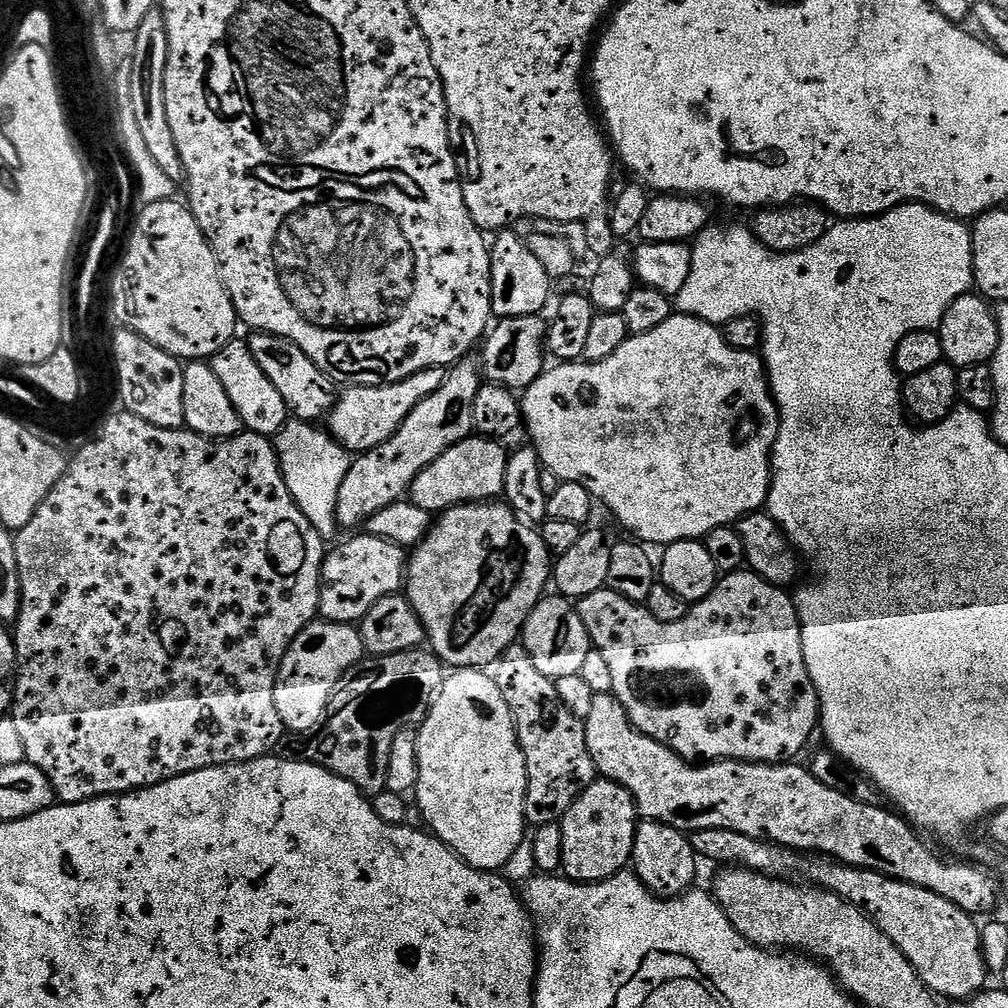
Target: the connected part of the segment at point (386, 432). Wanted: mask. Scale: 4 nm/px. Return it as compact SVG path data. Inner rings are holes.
M443 368L422 370L418 374L410 374L410 378L402 378L402 382L383 384L382 386L348 386L339 393L336 407L332 409L326 420L326 428L337 444L343 444L349 453L369 452L382 442L386 442L406 422L410 410L418 406L418 402L426 402L438 386L442 386L446 375Z

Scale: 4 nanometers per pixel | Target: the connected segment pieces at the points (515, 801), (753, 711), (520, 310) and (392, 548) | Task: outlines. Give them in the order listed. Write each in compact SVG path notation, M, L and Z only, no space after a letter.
M458 668L445 679L428 716L418 728L418 782L414 800L422 810L424 824L464 863L481 872L496 872L510 861L526 833L524 799L528 793L528 775L510 706L506 706L495 675L486 673L479 668Z
M751 570L729 572L717 579L716 589L705 598L695 601L678 622L663 624L648 612L647 607L632 604L622 594L614 594L607 586L599 588L594 594L584 596L578 601L578 611L582 622L592 639L595 651L606 658L610 665L610 674L614 677L611 695L624 707L630 722L642 734L662 742L674 750L682 759L689 762L715 762L718 760L746 760L749 764L782 764L792 762L808 744L812 731L817 731L820 723L820 695L814 690L814 682L806 670L806 658L802 654L802 630L796 613L795 599L777 584L766 582Z
M504 230L491 241L492 253L492 299L493 317L505 320L506 318L526 318L527 316L539 316L545 310L544 307L553 299L553 277L546 274L546 266L530 254L527 243L512 233L512 230Z
M361 534L324 557L320 571L319 619L355 625L383 596L395 596L406 584L406 552L393 540Z

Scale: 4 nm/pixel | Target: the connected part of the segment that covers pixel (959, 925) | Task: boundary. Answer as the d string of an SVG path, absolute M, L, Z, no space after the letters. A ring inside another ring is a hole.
M698 830L691 833L690 839L692 849L696 851L696 855L701 861L713 860L714 863L720 864L719 866L749 868L751 872L757 872L775 880L792 882L799 878L809 885L824 889L826 892L833 892L847 904L852 904L858 910L862 910L865 916L871 918L880 927L882 934L886 934L886 938L890 938L890 942L894 942L894 946L898 946L898 950L902 950L902 954L920 976L920 981L937 997L949 996L953 1002L959 1002L975 996L987 985L984 983L990 978L990 971L985 964L984 950L980 941L981 925L975 924L972 921L975 919L958 906L954 906L954 902L926 890L922 886L908 884L905 880L895 880L874 870L841 864L819 854L801 855L793 848L787 848L781 844L771 844L758 838L746 838L746 834L738 834L734 830Z

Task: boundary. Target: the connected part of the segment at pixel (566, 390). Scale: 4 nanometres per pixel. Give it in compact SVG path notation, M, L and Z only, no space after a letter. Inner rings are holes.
M673 314L666 322L662 322L662 326L657 326L654 330L650 330L650 334L638 334L637 336L629 335L626 342L622 342L622 346L618 346L618 350L614 350L614 354L610 354L610 358L602 358L598 362L589 364L587 362L560 362L555 366L549 367L543 372L536 381L526 389L522 396L522 424L532 435L530 440L531 447L535 448L541 465L549 473L553 472L560 482L578 482L582 486L586 486L586 490L592 495L593 501L605 504L612 511L612 516L625 528L628 532L633 532L637 541L643 542L645 545L660 544L659 546L667 546L676 544L680 540L700 540L706 534L710 534L710 530L722 528L725 526L735 525L743 516L749 516L751 512L761 511L767 505L768 491L772 485L772 443L778 438L780 431L780 409L776 406L776 399L772 393L772 387L768 385L768 369L764 367L763 359L756 352L747 352L746 350L738 350L734 346L730 346L724 340L723 331L717 325L708 324L704 320L700 320L697 316L686 316L683 314Z

